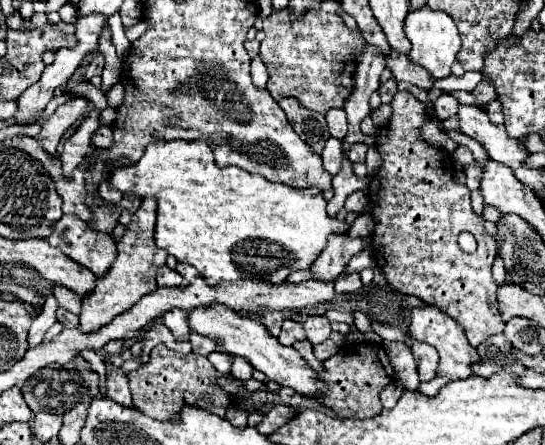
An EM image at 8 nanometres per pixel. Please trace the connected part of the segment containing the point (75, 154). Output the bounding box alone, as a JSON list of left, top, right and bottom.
[61,110,99,178]

